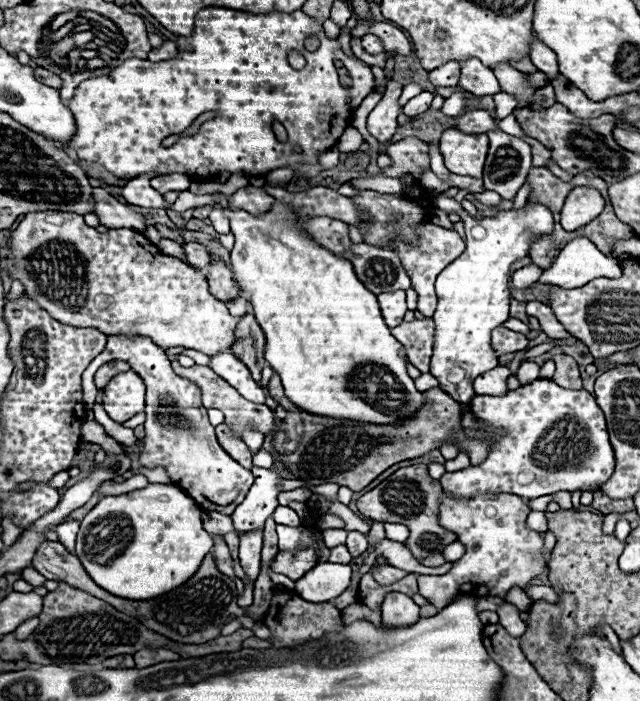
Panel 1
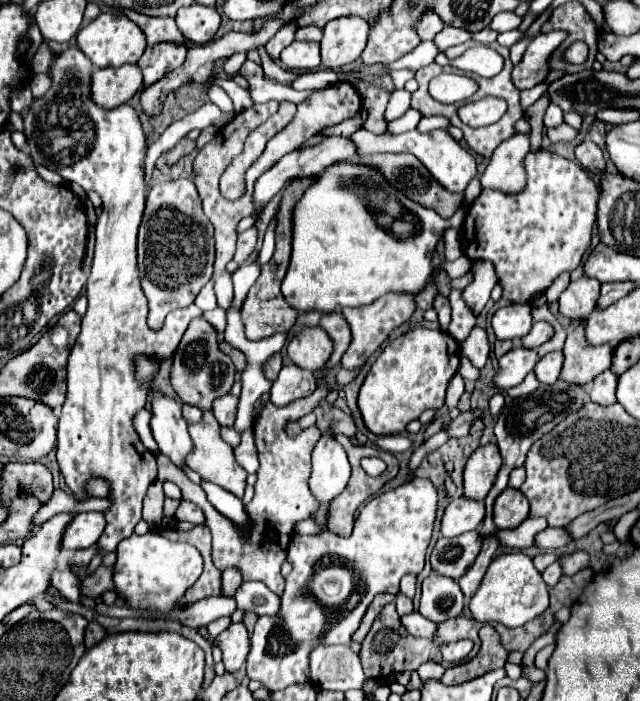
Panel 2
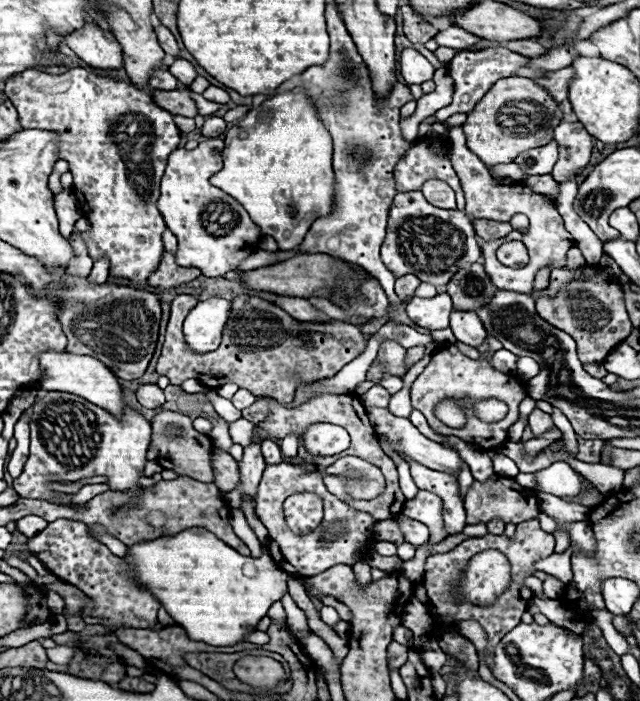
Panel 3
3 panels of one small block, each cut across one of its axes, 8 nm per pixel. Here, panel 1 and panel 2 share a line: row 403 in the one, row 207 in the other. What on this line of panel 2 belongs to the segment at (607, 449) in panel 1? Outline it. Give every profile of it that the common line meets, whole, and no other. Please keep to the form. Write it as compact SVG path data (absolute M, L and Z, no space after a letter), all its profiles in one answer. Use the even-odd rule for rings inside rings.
M554 152L528 154L524 164L528 170L526 188L518 194L482 190L482 194L472 202L468 216L460 228L464 254L470 260L490 260L496 268L498 282L504 288L502 296L520 304L526 304L536 294L544 292L560 272L572 272L580 264L580 258L590 244L592 224L596 220L596 202L600 196L600 186L590 172Z

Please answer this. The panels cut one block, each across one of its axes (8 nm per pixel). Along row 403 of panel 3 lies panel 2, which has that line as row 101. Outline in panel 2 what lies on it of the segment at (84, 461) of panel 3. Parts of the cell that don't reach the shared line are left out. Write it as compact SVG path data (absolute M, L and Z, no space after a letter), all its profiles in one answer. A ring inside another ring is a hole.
M72 46L58 54L56 62L50 68L52 88L38 100L34 100L32 108L24 116L24 134L28 138L30 156L36 164L46 166L58 172L66 182L76 182L82 188L92 188L102 196L104 210L96 222L96 248L94 260L90 268L90 276L86 282L88 310L82 318L82 332L68 356L68 376L66 376L66 402L62 406L58 418L58 448L56 458L60 472L66 480L66 486L72 490L76 500L88 500L84 496L84 484L92 480L92 476L104 476L108 484L112 484L112 496L106 500L110 508L104 510L106 528L98 538L98 556L114 552L116 546L134 532L134 526L142 520L142 500L146 496L148 486L156 480L156 458L152 452L144 448L136 430L134 416L136 412L146 408L150 380L140 382L136 378L136 356L144 354L148 358L156 358L156 362L170 360L174 350L180 344L182 334L186 332L192 318L202 316L202 310L190 304L188 308L178 308L170 318L166 318L164 328L150 330L146 324L146 296L140 288L140 276L136 266L136 236L138 226L144 212L146 202L146 182L144 182L144 160L146 160L146 138L140 126L140 118L136 110L128 104L122 104L114 110L102 110L94 102L90 102L90 72L92 62L80 52L78 46Z

